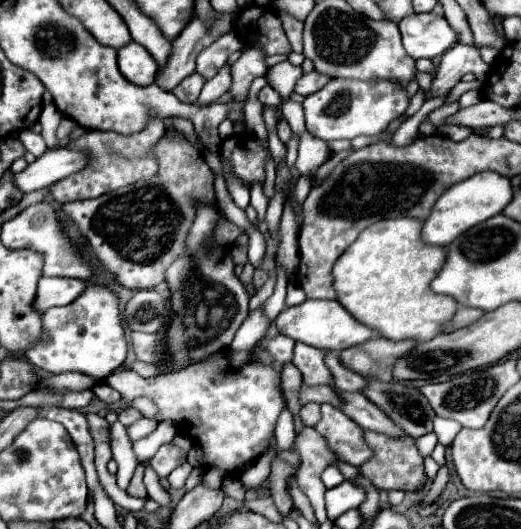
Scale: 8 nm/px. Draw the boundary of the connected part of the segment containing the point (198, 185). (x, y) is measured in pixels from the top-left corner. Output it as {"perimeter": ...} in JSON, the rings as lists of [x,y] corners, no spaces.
{"perimeter":[[[177,138],[161,142],[155,146],[155,158],[159,160],[159,172],[147,180],[139,180],[137,184],[123,186],[119,190],[107,192],[93,200],[79,200],[67,202],[63,212],[77,224],[83,238],[87,238],[101,260],[101,264],[115,276],[119,284],[125,288],[155,288],[165,280],[165,270],[173,264],[181,254],[187,252],[187,234],[195,220],[199,204],[217,204],[215,190],[213,190],[213,172],[205,164],[203,154],[193,148],[189,142]]]}

